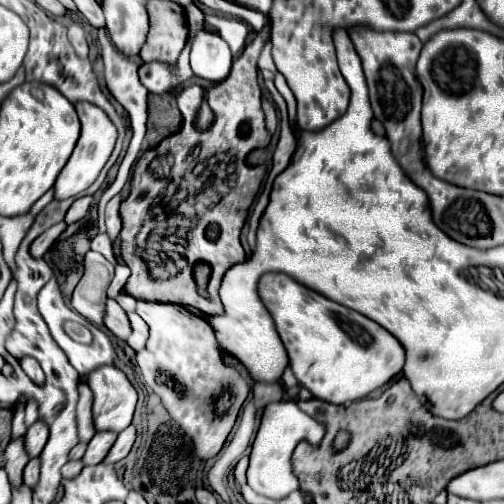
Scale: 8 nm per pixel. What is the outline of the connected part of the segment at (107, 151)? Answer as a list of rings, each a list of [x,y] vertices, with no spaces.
[[[78,101],[74,107],[76,107],[80,123],[82,123],[82,135],[78,139],[78,145],[76,145],[70,161],[62,169],[62,175],[58,175],[58,181],[54,185],[54,197],[56,199],[76,197],[78,193],[86,191],[96,181],[102,167],[110,159],[110,155],[114,151],[114,145],[116,145],[116,139],[118,139],[116,125],[110,121],[110,117],[98,105],[88,103],[88,101]]]

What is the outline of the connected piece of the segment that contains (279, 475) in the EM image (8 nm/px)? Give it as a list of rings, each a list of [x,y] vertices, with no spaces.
[[[266,405],[260,429],[256,433],[256,439],[252,443],[250,453],[250,467],[248,467],[248,485],[274,501],[286,499],[290,493],[298,491],[298,479],[292,473],[292,453],[300,441],[308,441],[310,445],[318,447],[326,435],[326,425],[316,421],[314,417],[306,415],[298,409],[298,405]]]

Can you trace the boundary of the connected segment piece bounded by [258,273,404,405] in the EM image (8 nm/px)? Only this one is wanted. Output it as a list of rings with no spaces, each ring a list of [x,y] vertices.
[[[264,273],[258,297],[268,309],[284,343],[294,377],[316,399],[342,405],[364,399],[402,371],[404,349],[372,319],[300,285],[286,273]]]

